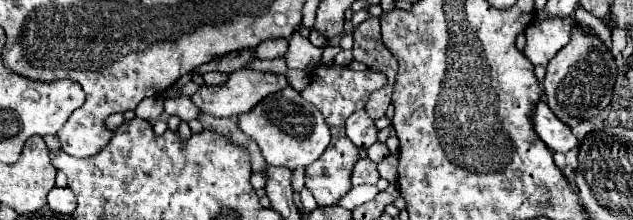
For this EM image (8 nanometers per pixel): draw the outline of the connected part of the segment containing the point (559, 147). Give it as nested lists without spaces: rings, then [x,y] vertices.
[[[540,101],[534,109],[534,129],[538,137],[554,151],[554,153],[568,153],[578,145],[578,139],[570,131],[568,125],[564,125],[552,111],[550,107]]]

